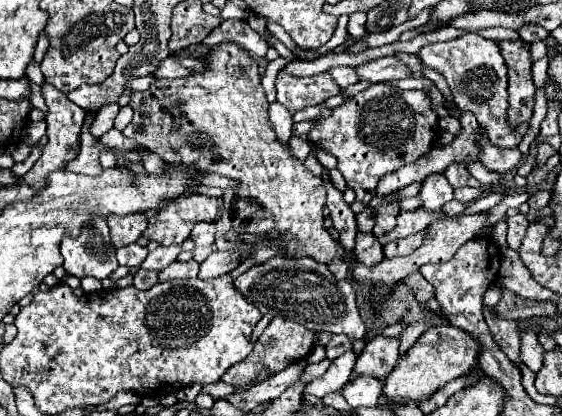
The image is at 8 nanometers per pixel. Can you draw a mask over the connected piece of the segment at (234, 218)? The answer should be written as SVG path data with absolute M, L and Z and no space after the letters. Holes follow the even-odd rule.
M222 43L208 55L208 67L210 71L204 75L188 75L182 79L160 79L154 81L144 93L134 93L130 99L130 105L134 109L134 117L130 125L122 131L126 137L136 139L140 145L148 147L150 151L156 151L166 163L180 163L192 169L198 169L200 173L218 173L224 177L234 179L238 185L224 189L224 213L214 221L216 223L216 247L220 251L228 251L232 247L244 247L246 255L240 261L246 261L254 255L254 243L242 241L242 233L256 235L266 241L278 239L280 245L272 245L272 249L282 249L280 257L296 259L310 255L312 259L318 259L318 263L328 263L334 259L342 259L350 263L352 277L360 285L378 287L378 285L394 285L402 281L406 275L418 271L424 263L444 263L454 257L454 253L470 239L478 237L482 229L486 227L488 211L482 213L470 213L470 215L458 215L458 217L444 217L434 223L430 223L424 233L424 243L408 257L396 257L396 259L384 259L372 267L364 267L354 253L346 251L340 241L332 239L332 235L324 229L324 201L326 191L322 185L322 177L312 175L304 169L302 163L298 163L290 149L280 145L276 139L276 133L268 121L268 101L260 85L260 73L258 65L252 59L252 55L244 49L240 49L234 43ZM278 231L278 237L272 237L270 233Z

